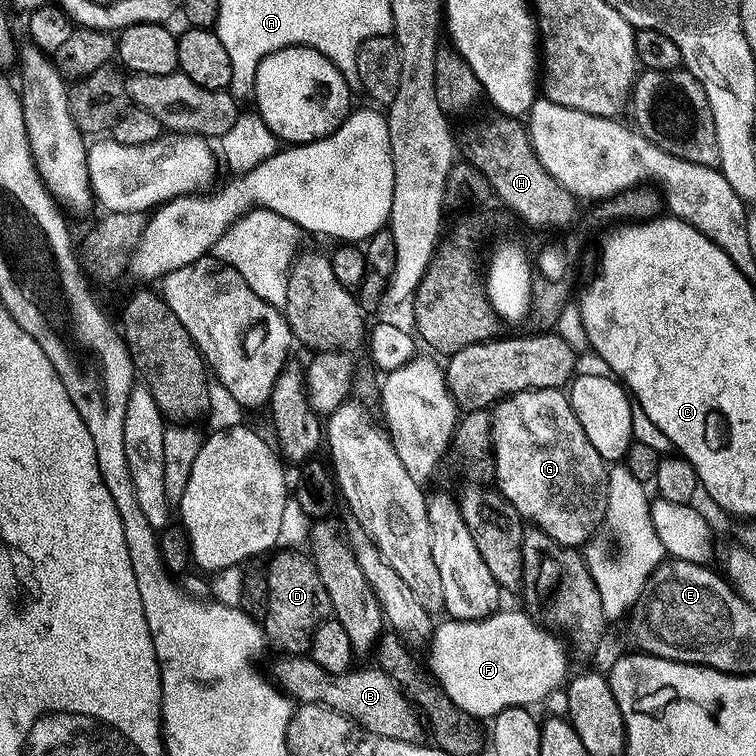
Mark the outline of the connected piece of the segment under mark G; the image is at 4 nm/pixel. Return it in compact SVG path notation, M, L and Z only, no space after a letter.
M558 388L516 392L495 405L492 415L494 486L513 513L528 521L560 545L583 547L603 525L608 469L606 461L589 442L571 406L569 395Z

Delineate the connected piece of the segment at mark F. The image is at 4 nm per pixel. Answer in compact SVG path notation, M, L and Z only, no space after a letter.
M497 610L485 620L445 619L445 624L435 625L427 645L428 664L433 672L431 675L438 681L439 688L450 697L454 706L477 718L496 717L508 707L533 706L532 704L538 703L539 700L546 699L560 683L561 687L570 676L569 649L555 631L541 626L535 619L532 621L524 612L504 611Z

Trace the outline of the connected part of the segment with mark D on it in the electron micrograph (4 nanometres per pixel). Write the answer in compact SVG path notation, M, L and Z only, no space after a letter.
M277 551L266 567L268 577L268 609L262 621L264 634L280 654L299 656L307 653L312 646L312 635L318 626L329 619L332 612L331 600L327 596L322 578L316 572L311 559L303 552Z

